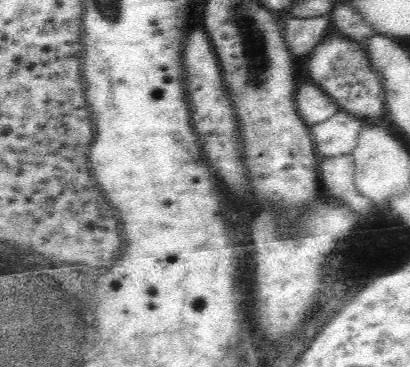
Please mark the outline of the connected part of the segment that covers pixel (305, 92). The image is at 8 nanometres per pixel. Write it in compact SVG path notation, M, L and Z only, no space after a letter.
M302 85L296 91L297 112L306 125L316 125L338 113L336 105L318 86Z

